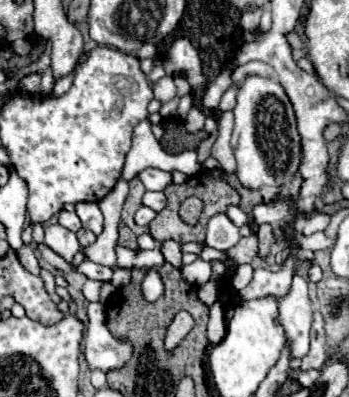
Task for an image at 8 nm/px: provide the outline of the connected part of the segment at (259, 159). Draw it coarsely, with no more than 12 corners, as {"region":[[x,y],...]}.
{"region":[[248,77],[230,139],[246,189],[290,185],[300,133],[280,83]]}

